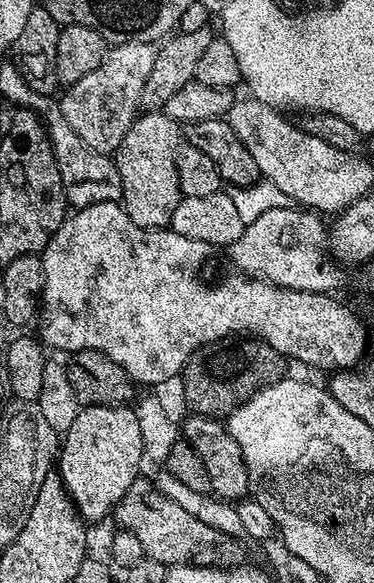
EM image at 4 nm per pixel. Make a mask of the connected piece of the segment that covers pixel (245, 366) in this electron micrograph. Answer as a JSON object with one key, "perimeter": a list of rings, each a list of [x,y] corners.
{"perimeter":[[[242,337],[239,343],[234,341],[214,341],[204,347],[199,347],[191,355],[190,360],[183,366],[180,372],[182,378],[182,395],[186,398],[189,410],[196,415],[209,415],[211,417],[226,417],[234,411],[241,403],[246,403],[256,392],[265,387],[279,383],[281,379],[287,378],[288,360],[285,355],[280,354],[272,345],[268,345],[257,337]]]}

